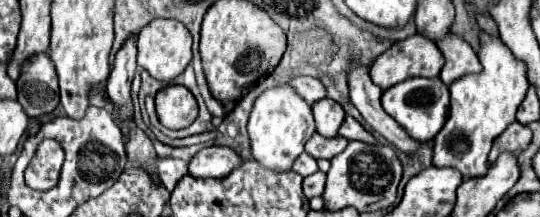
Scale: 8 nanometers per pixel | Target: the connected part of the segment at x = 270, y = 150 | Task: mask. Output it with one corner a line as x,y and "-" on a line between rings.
280,84
262,92
252,106
250,120
248,120
252,154
254,160
258,160
266,168
290,170
294,160
304,152
306,140
315,132
312,108
302,96
298,96
298,92
290,84

